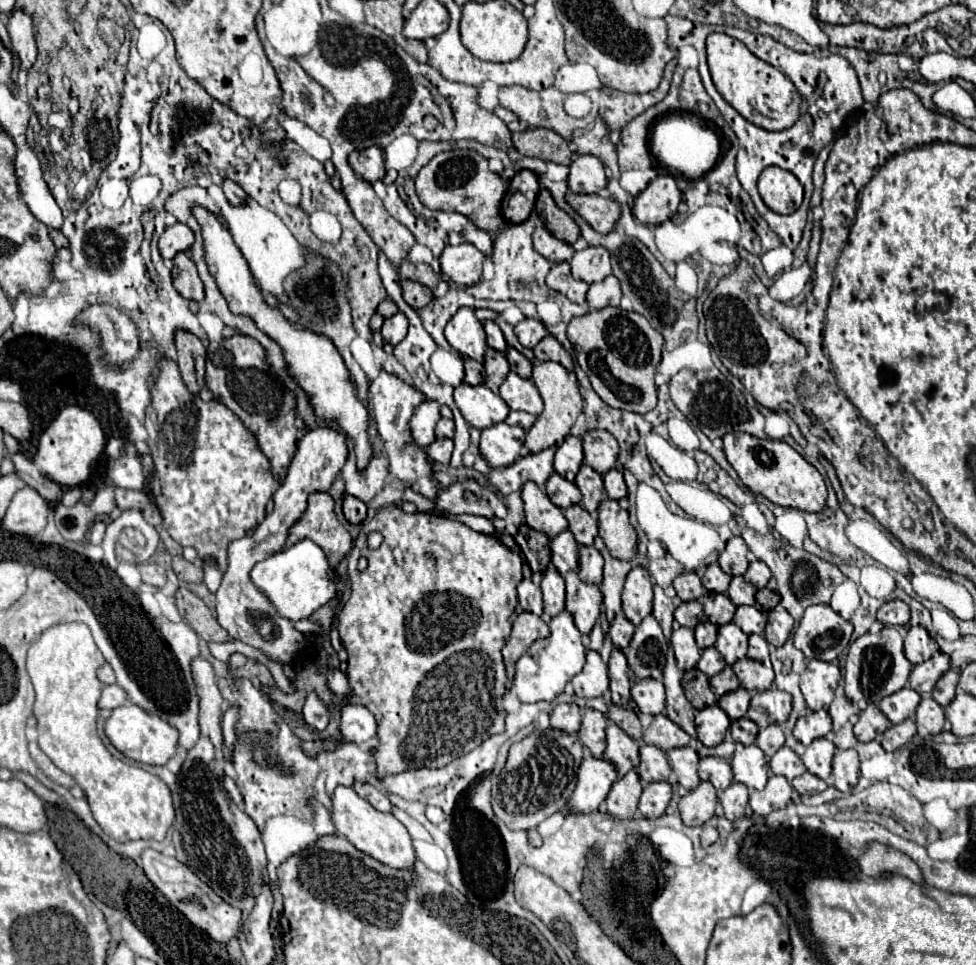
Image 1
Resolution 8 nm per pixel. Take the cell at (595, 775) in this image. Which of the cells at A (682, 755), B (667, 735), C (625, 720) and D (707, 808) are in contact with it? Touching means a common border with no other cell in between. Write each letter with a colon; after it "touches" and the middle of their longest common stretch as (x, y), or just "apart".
A: apart
B: apart
C: apart
D: apart

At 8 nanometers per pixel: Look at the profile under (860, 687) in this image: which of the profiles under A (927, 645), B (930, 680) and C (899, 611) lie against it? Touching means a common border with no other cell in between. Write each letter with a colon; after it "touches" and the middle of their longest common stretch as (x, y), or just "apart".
A: touches (903, 651)
B: touches (909, 674)
C: touches (891, 625)

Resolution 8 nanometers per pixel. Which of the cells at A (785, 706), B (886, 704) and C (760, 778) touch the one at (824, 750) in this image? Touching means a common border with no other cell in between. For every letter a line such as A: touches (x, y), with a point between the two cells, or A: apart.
A: apart
B: apart
C: apart

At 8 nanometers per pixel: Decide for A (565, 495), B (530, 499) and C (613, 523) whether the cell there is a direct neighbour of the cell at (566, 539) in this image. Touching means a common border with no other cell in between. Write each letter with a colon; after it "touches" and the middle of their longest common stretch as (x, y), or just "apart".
A: apart
B: touches (559, 533)
C: apart

